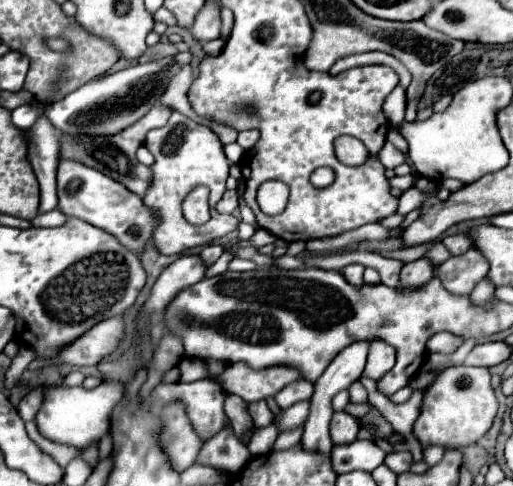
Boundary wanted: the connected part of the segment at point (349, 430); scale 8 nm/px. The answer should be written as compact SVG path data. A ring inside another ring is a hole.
M335 412L329 424L329 434L333 444L351 444L357 438L359 432L359 420L341 412Z

